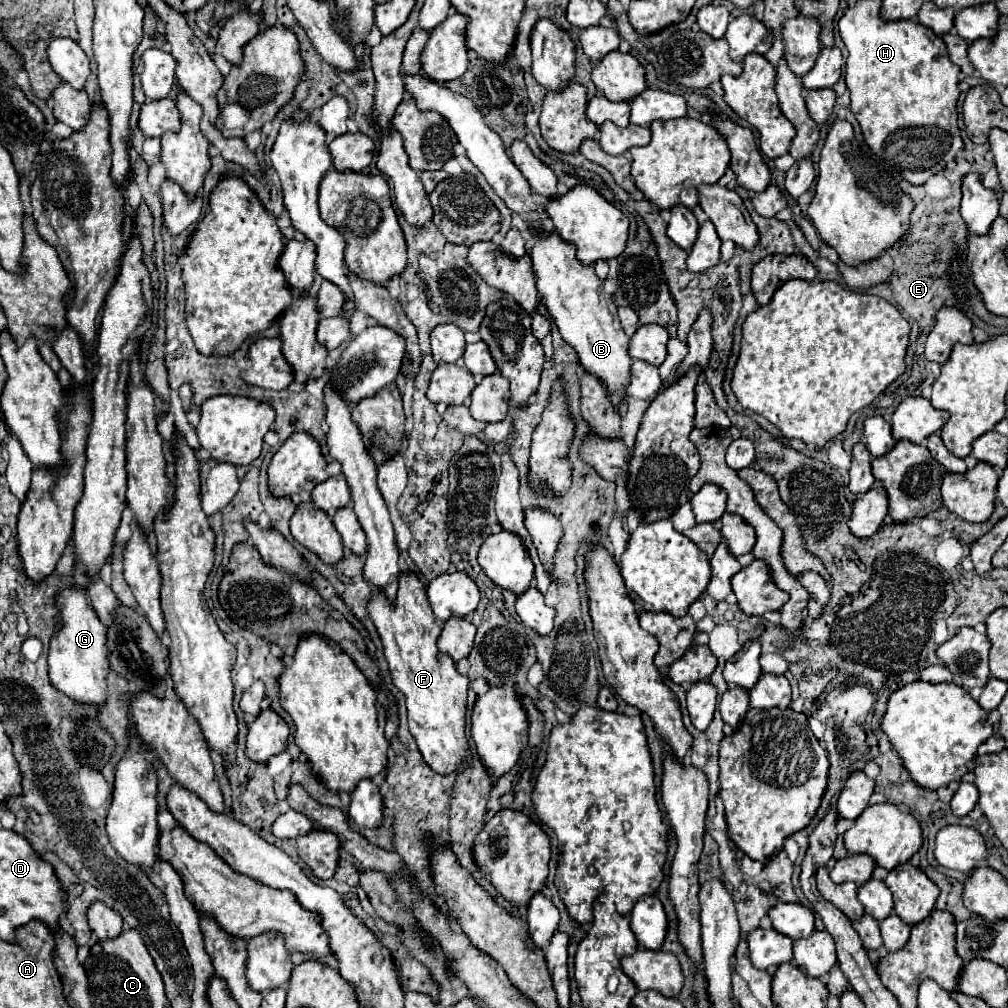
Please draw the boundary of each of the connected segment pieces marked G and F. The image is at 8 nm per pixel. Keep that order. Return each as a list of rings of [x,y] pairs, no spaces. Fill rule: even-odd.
[[[99,576],[97,580],[91,580],[87,590],[83,590],[81,586],[73,586],[61,590],[57,596],[61,624],[51,638],[49,680],[59,692],[69,696],[73,702],[93,704],[93,706],[101,706],[107,702],[109,664],[107,664],[108,650],[105,646],[105,636],[107,636],[105,626],[113,622],[113,612],[117,610],[117,604],[119,600],[113,596],[113,590],[105,586]]]
[[[401,574],[395,604],[391,604],[383,596],[383,592],[379,592],[369,602],[369,614],[371,614],[371,620],[373,620],[379,636],[381,636],[383,654],[385,654],[387,664],[389,664],[391,680],[405,696],[405,706],[409,710],[409,730],[411,730],[425,762],[435,772],[439,772],[441,776],[443,774],[447,776],[447,774],[451,774],[463,766],[469,766],[471,764],[471,752],[469,752],[469,744],[465,738],[465,708],[467,708],[469,678],[459,674],[455,668],[455,662],[449,656],[441,656],[441,652],[437,650],[437,638],[441,634],[441,622],[435,620],[431,606],[427,602],[425,588],[419,582],[419,578],[415,574]]]

